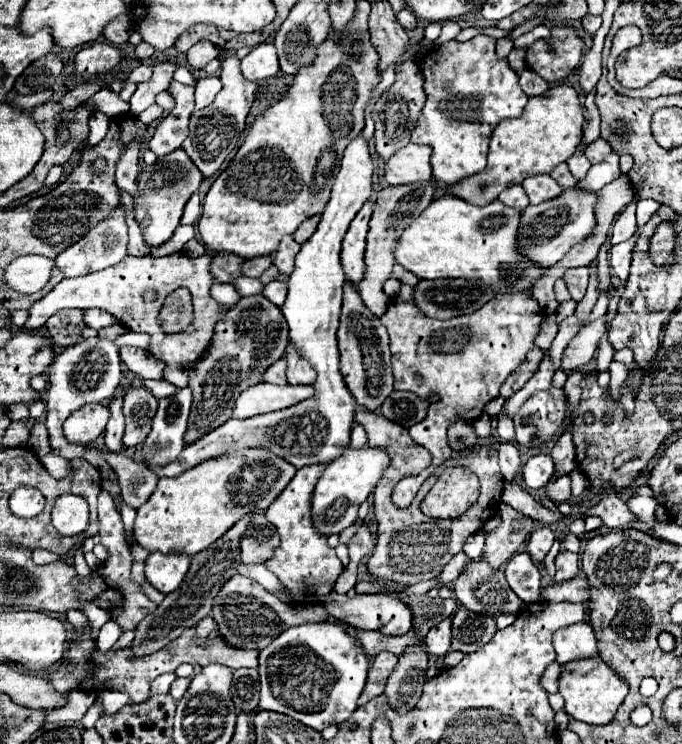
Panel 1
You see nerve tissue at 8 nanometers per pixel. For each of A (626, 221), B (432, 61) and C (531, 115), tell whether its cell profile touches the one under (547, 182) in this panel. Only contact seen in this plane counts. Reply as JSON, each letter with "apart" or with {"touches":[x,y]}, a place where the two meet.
{"A":"apart","B":"apart","C":{"touches":[534,174]}}

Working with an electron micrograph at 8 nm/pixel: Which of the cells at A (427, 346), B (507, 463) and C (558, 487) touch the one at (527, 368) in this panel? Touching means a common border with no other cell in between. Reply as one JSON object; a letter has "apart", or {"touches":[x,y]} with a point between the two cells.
{"A":{"touches":[515,370]},"B":"apart","C":"apart"}

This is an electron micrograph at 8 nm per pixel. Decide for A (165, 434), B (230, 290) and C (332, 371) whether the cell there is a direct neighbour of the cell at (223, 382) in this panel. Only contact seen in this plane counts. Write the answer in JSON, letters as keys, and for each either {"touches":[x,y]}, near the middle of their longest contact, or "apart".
{"A":{"touches":[188,415]},"B":{"touches":[236,303]},"C":{"touches":[208,431]}}

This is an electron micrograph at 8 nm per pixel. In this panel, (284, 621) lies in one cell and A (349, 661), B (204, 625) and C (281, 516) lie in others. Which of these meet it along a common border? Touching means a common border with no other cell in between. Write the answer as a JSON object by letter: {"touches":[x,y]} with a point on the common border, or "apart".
{"A":{"touches":[293,626]},"B":{"touches":[214,620]},"C":{"touches":[310,604]}}

